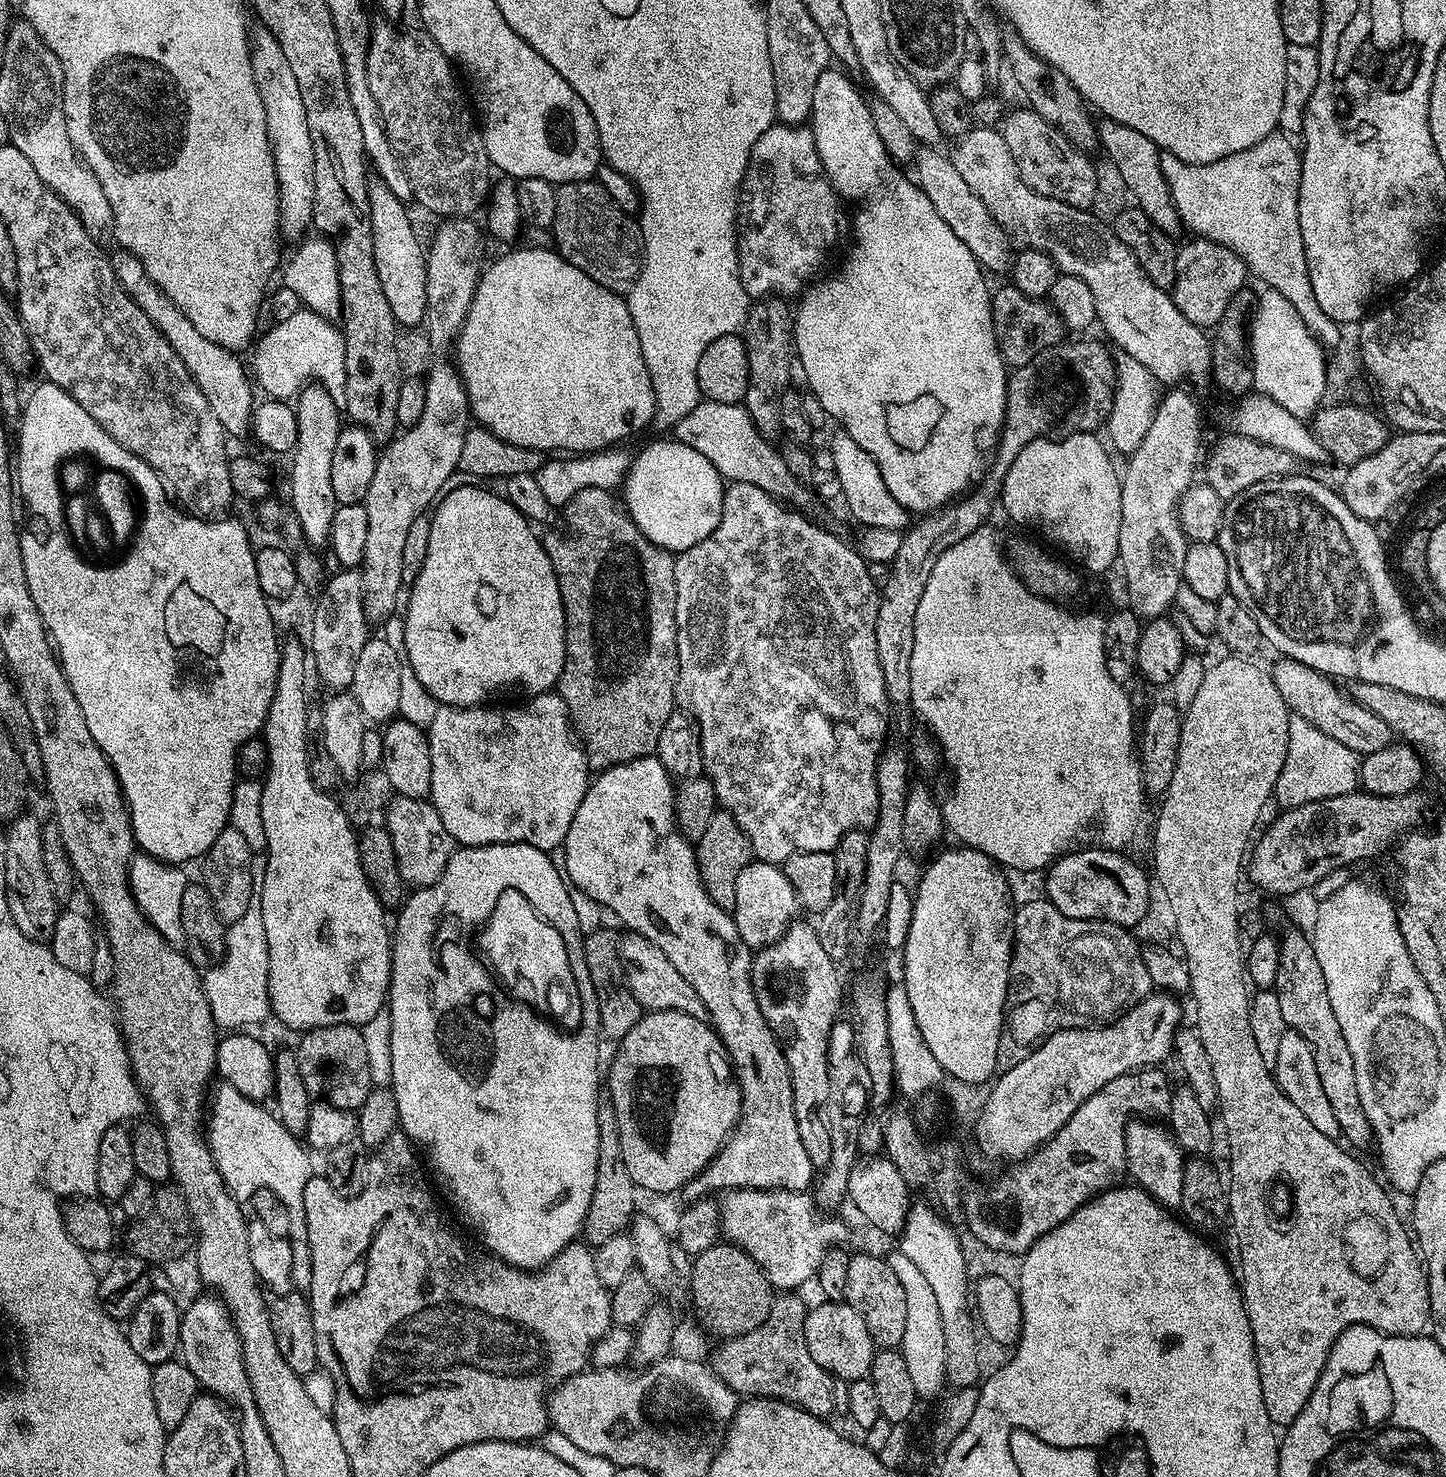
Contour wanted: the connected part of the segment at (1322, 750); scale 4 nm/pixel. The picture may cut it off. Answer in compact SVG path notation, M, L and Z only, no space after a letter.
M1293 714L1289 715L1288 725L1290 726L1290 734L1288 735L1286 762L1282 766L1282 774L1278 778L1274 793L1275 803L1280 803L1281 809L1297 808L1306 802L1325 800L1326 798L1334 798L1338 794L1357 791L1361 757L1354 750L1347 749L1341 742L1336 742L1334 738L1330 738L1330 735L1316 729L1306 718Z

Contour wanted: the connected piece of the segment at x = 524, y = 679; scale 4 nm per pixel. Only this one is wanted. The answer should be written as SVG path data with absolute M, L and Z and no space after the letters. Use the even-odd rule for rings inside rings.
M470 485L462 486L461 489L448 491L446 496L438 501L434 511L430 516L430 547L426 550L426 562L422 562L422 574L418 574L418 578L411 584L408 596L408 609L402 612L405 624L405 652L407 667L412 668L414 674L418 676L418 680L422 682L422 686L426 688L430 695L436 699L440 706L450 708L475 708L484 706L489 703L488 700L497 692L500 696L520 696L516 698L531 698L534 696L543 696L546 692L551 692L557 687L560 675L562 674L562 666L564 665L564 647L566 646L566 626L564 625L564 607L562 606L562 594L558 590L558 578L554 574L554 566L550 562L550 558L544 549L544 541L538 535L537 529L521 514L518 510L514 510L514 506L503 495L495 496L492 492L487 492L483 486Z

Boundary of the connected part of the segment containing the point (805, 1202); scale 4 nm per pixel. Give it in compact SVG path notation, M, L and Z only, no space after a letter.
M734 1188L725 1191L719 1199L723 1239L750 1254L750 1258L754 1258L754 1262L758 1262L766 1274L773 1289L800 1290L807 1280L811 1281L815 1277L822 1258L833 1246L847 1245L847 1226L840 1220L831 1220L831 1215L821 1214L808 1192L787 1192L785 1188Z

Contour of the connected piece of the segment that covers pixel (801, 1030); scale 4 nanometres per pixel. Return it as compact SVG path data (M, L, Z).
M794 922L774 943L759 949L752 957L750 978L754 986L754 998L762 1018L770 1026L772 1033L784 1052L790 1070L790 1086L794 1098L794 1122L798 1122L798 1138L802 1138L803 1149L816 1170L824 1169L830 1162L830 1135L822 1124L822 1112L826 1094L829 1091L827 1074L827 1048L831 1027L841 1015L840 1012L840 976L836 973L837 961L822 950L818 934L811 923Z

